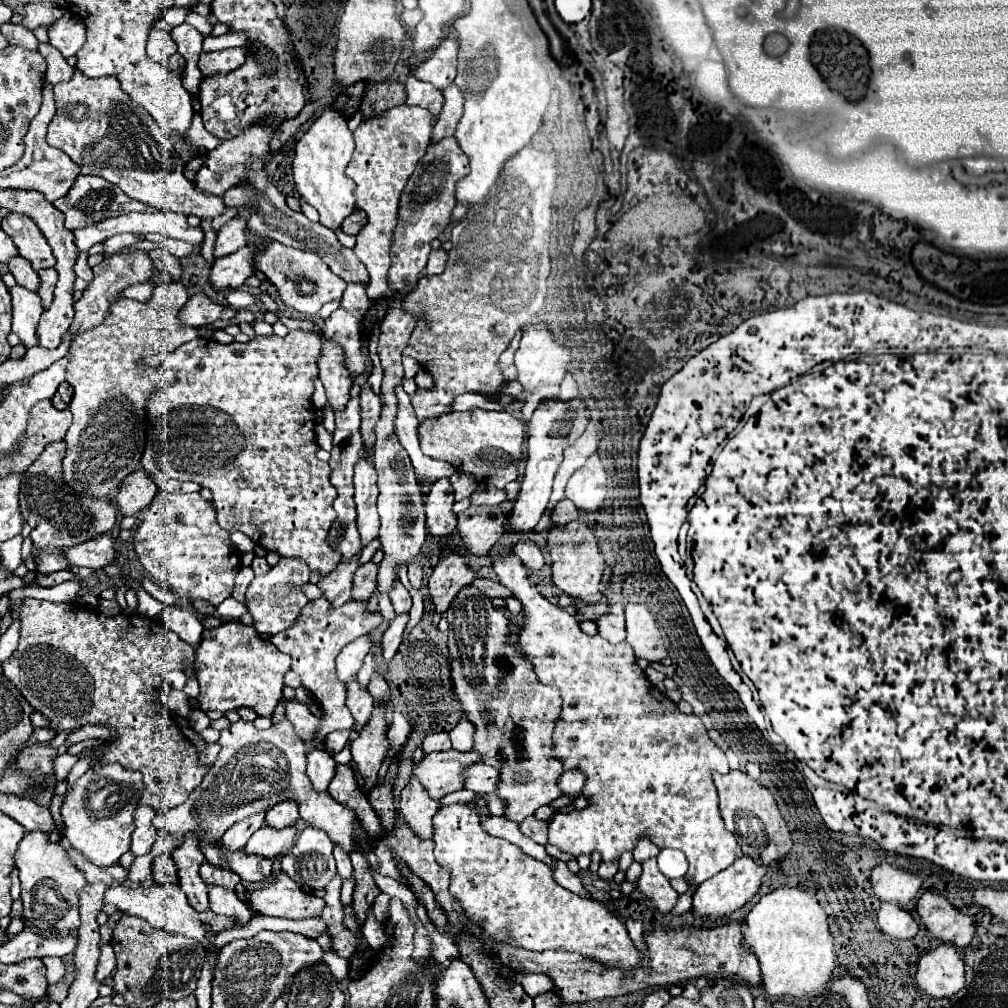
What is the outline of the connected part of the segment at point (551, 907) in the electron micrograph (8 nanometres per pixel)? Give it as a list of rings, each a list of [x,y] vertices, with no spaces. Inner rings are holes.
[[[448,805],[440,807],[434,815],[434,857],[440,865],[452,869],[452,883],[450,893],[458,897],[460,907],[464,913],[484,929],[486,937],[492,937],[500,943],[508,943],[522,949],[568,949],[580,951],[582,955],[594,957],[604,965],[616,965],[620,969],[636,967],[638,951],[628,937],[624,923],[604,905],[592,899],[582,899],[564,887],[560,887],[554,877],[552,869],[544,863],[524,855],[516,845],[488,835],[482,825],[480,817],[466,805]]]

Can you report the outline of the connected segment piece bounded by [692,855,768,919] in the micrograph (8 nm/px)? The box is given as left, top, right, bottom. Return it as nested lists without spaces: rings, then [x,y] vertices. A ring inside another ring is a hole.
[[[740,855],[728,869],[720,871],[718,875],[698,885],[694,893],[694,905],[692,905],[694,915],[712,917],[712,919],[718,919],[722,915],[732,915],[736,909],[740,909],[748,899],[752,899],[758,893],[766,871],[768,871],[766,865],[758,865],[750,855]]]

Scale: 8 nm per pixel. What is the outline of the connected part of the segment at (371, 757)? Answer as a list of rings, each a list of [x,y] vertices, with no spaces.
[[[376,705],[374,711],[372,711],[372,717],[368,719],[368,723],[364,725],[364,729],[358,733],[358,737],[356,737],[356,739],[352,741],[352,745],[350,745],[352,757],[354,757],[354,761],[358,763],[358,773],[366,779],[364,791],[366,791],[366,787],[372,787],[372,785],[376,783],[378,769],[380,769],[384,757],[388,755],[388,749],[390,749],[388,729],[390,729],[390,721],[388,721],[388,717],[386,717],[386,707],[384,707],[384,705]]]

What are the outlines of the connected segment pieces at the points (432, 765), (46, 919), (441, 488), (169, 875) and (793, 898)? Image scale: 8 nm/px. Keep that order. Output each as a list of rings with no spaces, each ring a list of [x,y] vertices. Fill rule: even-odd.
[[[450,749],[426,755],[420,765],[414,765],[414,773],[418,781],[428,789],[430,797],[438,801],[452,791],[464,789],[464,769],[480,761],[482,757],[476,751],[458,753]]]
[[[42,831],[26,833],[16,853],[16,865],[20,871],[20,889],[26,923],[40,931],[56,933],[78,929],[80,915],[76,891],[80,891],[88,881],[84,879],[84,873],[76,871],[76,867],[66,859],[64,847],[60,843],[50,843],[48,835],[42,835]]]
[[[438,479],[426,497],[426,525],[434,539],[450,537],[456,531],[456,513],[452,511],[454,491],[448,479]]]
[[[162,853],[162,855],[158,855],[154,859],[152,873],[154,873],[154,881],[158,885],[176,885],[178,883],[176,863],[174,863],[174,859],[172,859],[170,853]]]
[[[778,887],[776,891],[760,897],[760,901],[752,907],[752,911],[744,919],[744,943],[754,951],[754,955],[760,961],[762,985],[770,993],[770,997],[782,997],[782,995],[792,995],[792,999],[810,997],[820,993],[832,979],[834,951],[832,951],[832,935],[828,929],[828,915],[818,903],[818,899],[810,897],[802,889]]]

